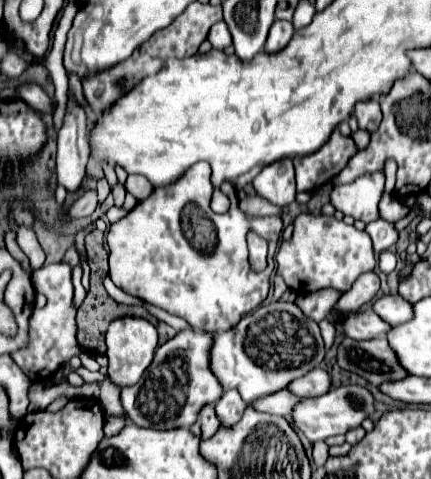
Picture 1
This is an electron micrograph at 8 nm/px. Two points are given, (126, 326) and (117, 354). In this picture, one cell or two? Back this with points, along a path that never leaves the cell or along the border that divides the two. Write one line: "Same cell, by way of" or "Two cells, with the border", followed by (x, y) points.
Same cell, by way of (134, 343)

